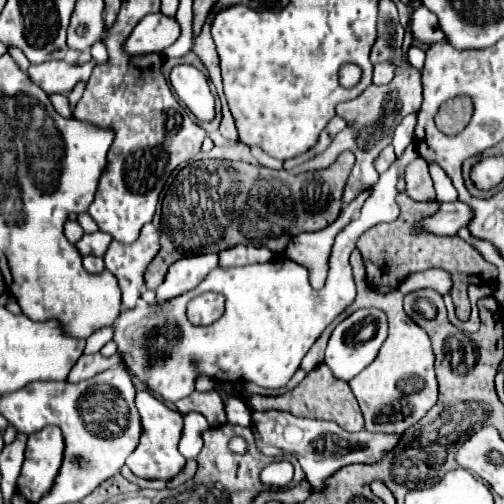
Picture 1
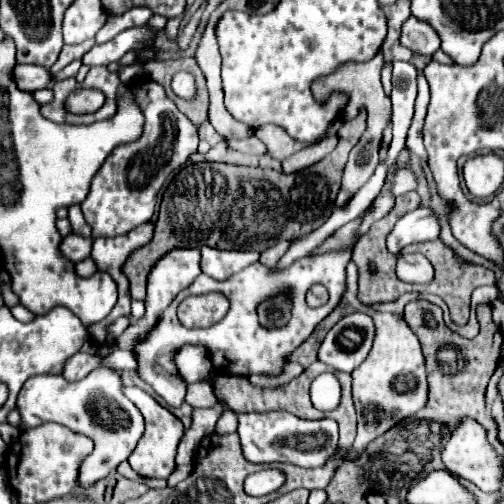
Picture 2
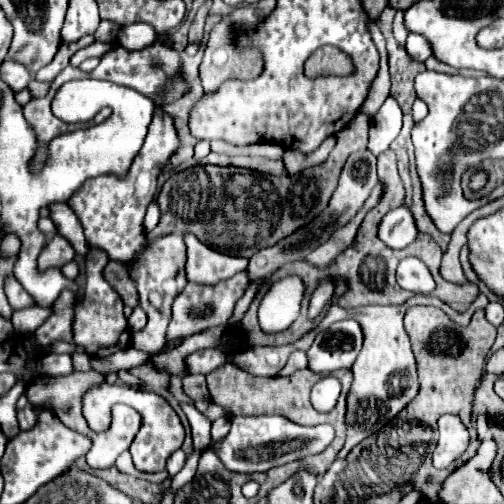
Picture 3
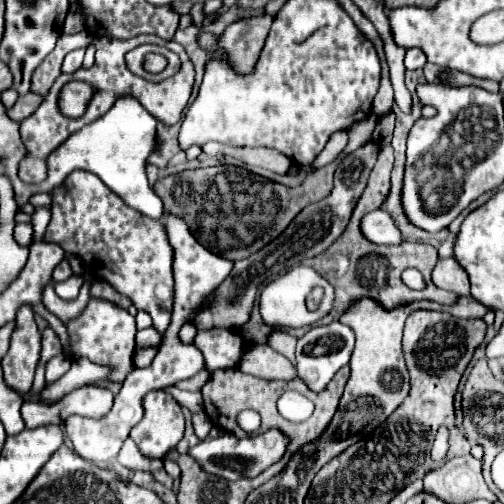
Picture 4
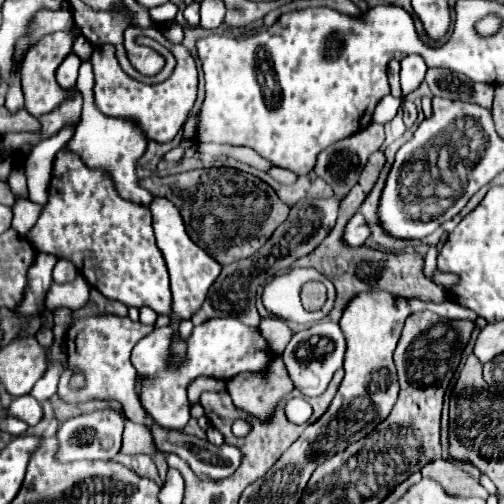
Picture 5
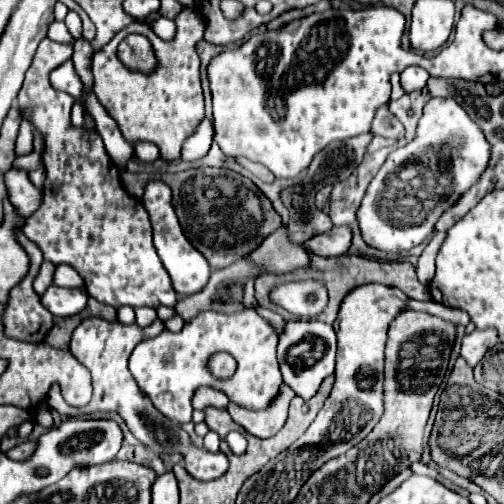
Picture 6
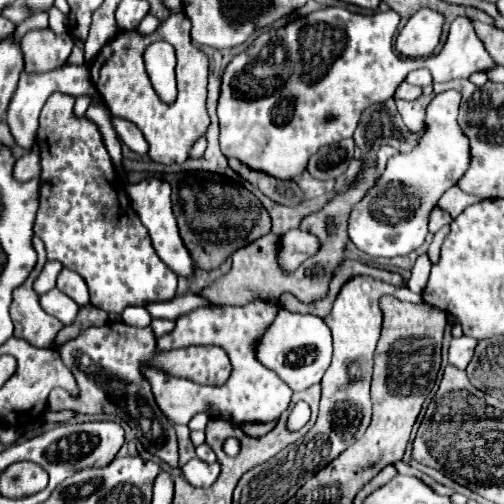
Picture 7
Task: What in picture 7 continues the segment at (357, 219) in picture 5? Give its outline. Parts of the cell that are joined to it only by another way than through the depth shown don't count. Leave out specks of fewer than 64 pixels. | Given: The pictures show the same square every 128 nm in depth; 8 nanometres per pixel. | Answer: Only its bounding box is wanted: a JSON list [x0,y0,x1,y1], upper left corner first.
[280,230,320,272]

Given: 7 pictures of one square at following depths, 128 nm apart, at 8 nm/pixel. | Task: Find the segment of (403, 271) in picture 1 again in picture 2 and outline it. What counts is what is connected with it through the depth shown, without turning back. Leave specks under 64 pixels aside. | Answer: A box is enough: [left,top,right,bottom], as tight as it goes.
[352,192,496,326]

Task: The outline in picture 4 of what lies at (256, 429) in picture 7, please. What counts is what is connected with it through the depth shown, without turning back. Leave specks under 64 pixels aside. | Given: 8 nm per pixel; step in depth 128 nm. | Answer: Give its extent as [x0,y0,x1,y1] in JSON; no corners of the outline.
[238,344,296,380]

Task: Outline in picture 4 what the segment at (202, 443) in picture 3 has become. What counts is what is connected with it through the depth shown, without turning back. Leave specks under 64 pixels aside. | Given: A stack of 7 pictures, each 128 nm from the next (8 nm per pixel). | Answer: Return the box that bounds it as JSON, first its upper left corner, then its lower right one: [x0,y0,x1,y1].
[192,411,212,440]

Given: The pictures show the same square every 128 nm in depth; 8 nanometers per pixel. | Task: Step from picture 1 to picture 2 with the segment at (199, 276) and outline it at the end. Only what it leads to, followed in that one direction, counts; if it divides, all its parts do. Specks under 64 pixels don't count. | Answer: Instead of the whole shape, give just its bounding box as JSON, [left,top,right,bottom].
[118,248,200,350]

